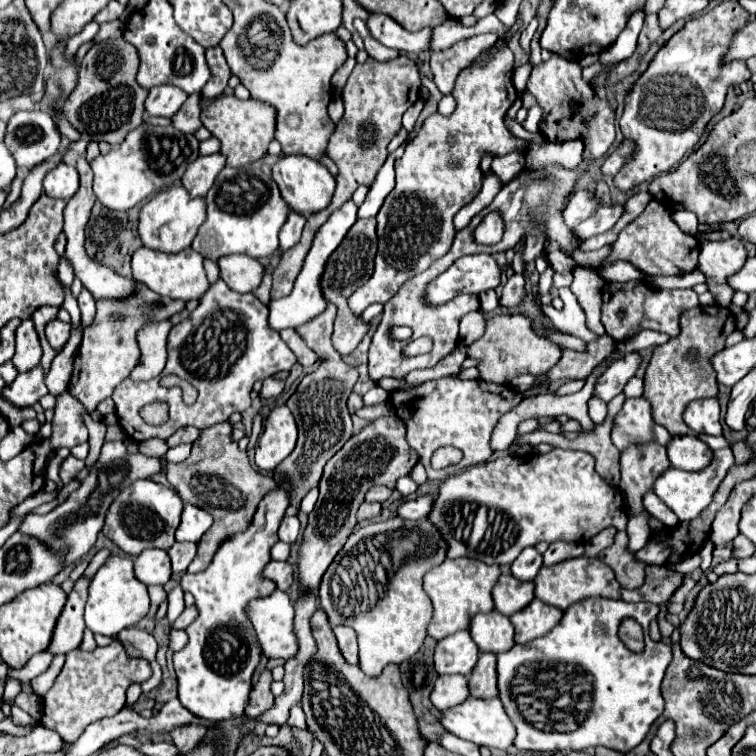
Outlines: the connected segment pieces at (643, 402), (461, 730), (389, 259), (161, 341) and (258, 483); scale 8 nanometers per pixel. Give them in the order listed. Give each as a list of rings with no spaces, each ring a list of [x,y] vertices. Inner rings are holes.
[[[630,398],[624,402],[622,410],[614,418],[611,440],[620,450],[624,450],[630,442],[658,442],[662,446],[668,444],[670,432],[658,426],[652,420],[650,404],[646,398]]]
[[[468,698],[462,704],[442,710],[442,718],[440,724],[444,726],[446,732],[462,738],[462,740],[470,740],[478,746],[488,746],[488,748],[500,748],[500,750],[508,750],[512,748],[512,740],[516,736],[512,722],[508,720],[502,704],[498,698],[490,698],[490,700],[478,700],[478,698]]]
[[[504,46],[486,62],[472,64],[460,72],[452,90],[456,110],[450,116],[430,114],[418,134],[406,144],[404,154],[394,164],[396,186],[376,216],[378,254],[374,274],[350,296],[352,312],[362,314],[372,302],[386,304],[410,276],[424,272],[434,260],[444,256],[456,234],[452,226],[454,214],[472,202],[482,188],[482,156],[504,156],[518,148],[518,140],[504,126],[504,116],[518,98],[512,84],[512,64],[514,54]],[[450,160],[458,160],[458,166],[450,166]]]
[[[170,320],[146,322],[138,330],[138,346],[142,352],[142,362],[132,370],[130,378],[134,380],[152,380],[160,376],[166,364],[166,338],[172,328]]]
[[[230,422],[202,430],[202,436],[194,442],[188,460],[180,464],[168,464],[166,478],[174,486],[182,502],[208,510],[214,518],[212,528],[198,542],[198,552],[188,566],[188,572],[202,572],[212,562],[212,556],[228,536],[234,536],[236,532],[248,528],[256,512],[256,504],[260,504],[264,492],[276,488],[272,476],[262,474],[260,470],[250,466],[246,452],[242,452],[238,448],[238,442],[232,440]]]

